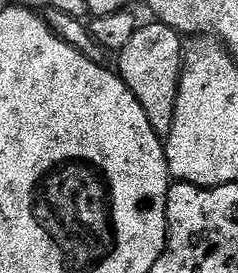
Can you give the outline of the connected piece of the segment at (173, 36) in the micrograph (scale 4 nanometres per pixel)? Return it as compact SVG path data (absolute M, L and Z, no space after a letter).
M157 22L149 23L138 26L127 45L117 53L116 72L140 102L152 130L158 133L159 137L165 138L172 130L176 114L176 98L182 81L184 44L182 48L183 37L175 28Z

